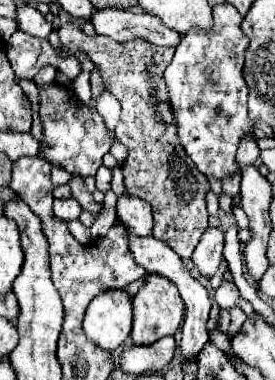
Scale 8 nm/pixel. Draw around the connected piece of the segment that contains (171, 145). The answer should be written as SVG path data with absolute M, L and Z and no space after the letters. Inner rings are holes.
M62 26L58 34L64 48L84 50L90 56L100 70L104 88L122 104L122 116L114 134L128 148L128 158L122 166L126 192L152 206L152 236L164 240L180 258L190 258L200 236L208 228L204 198L210 192L210 182L198 172L192 160L188 160L176 136L176 120L168 104L168 86L164 84L164 68L172 62L174 48L156 46L142 38L116 42L110 36L88 36L84 30L68 26Z

